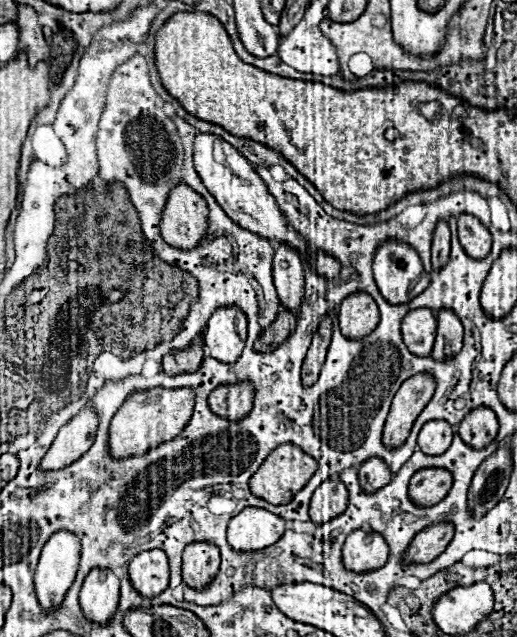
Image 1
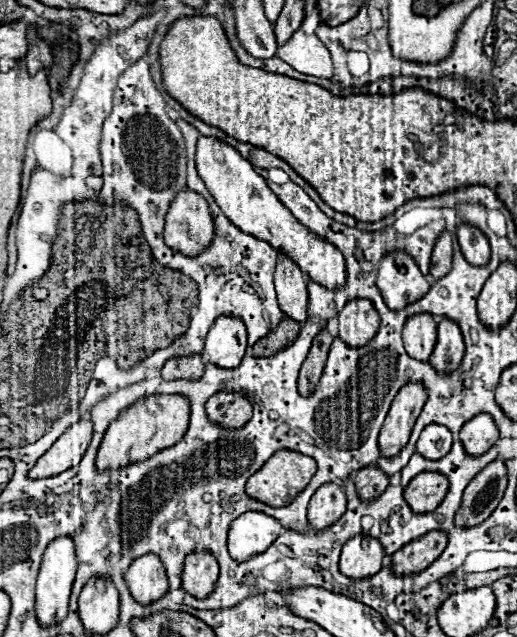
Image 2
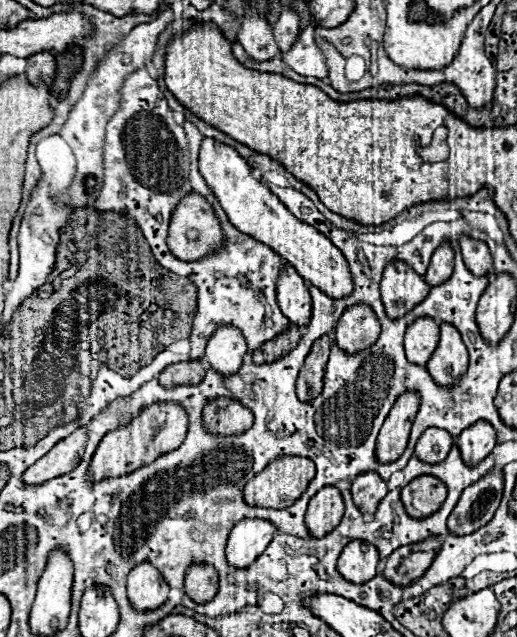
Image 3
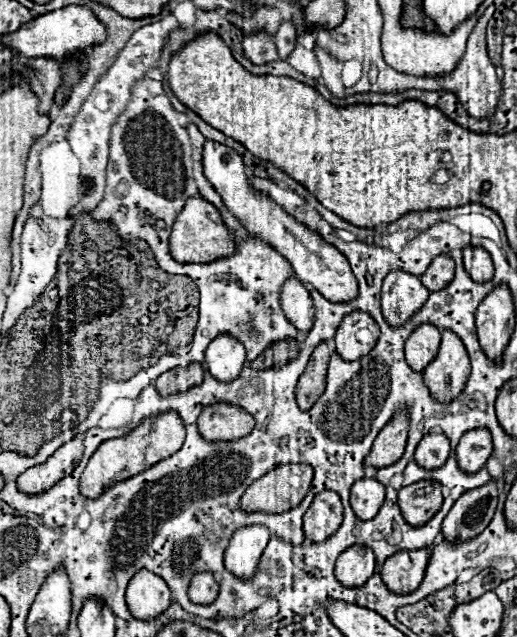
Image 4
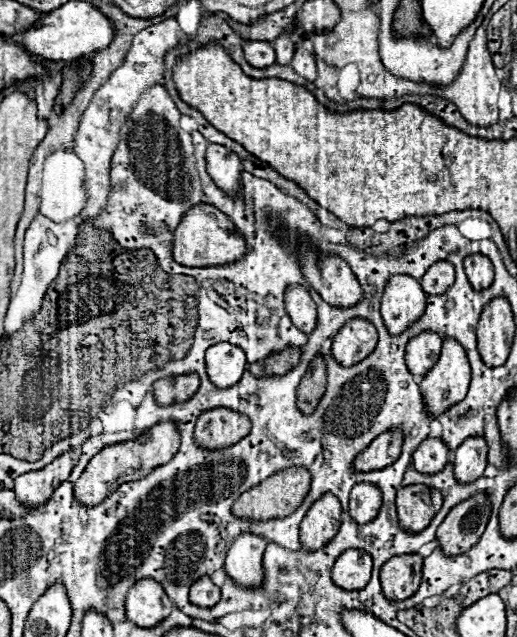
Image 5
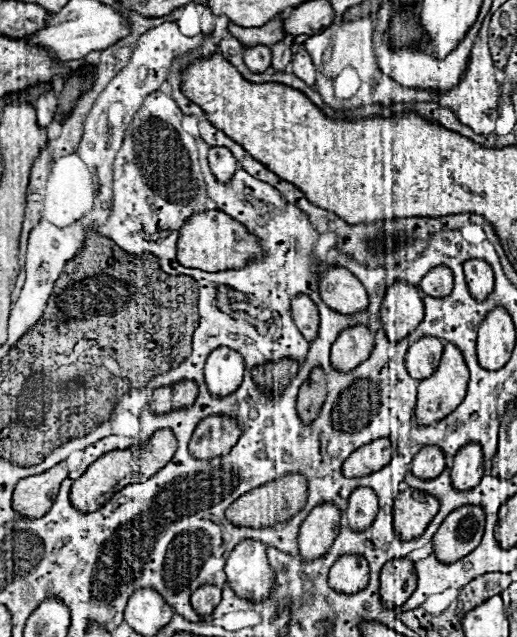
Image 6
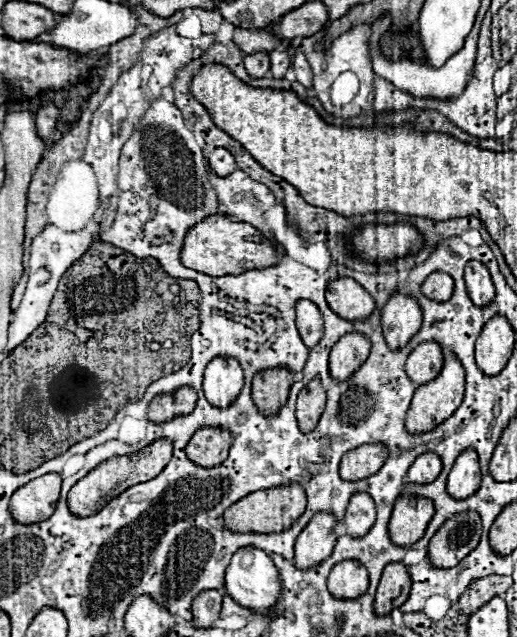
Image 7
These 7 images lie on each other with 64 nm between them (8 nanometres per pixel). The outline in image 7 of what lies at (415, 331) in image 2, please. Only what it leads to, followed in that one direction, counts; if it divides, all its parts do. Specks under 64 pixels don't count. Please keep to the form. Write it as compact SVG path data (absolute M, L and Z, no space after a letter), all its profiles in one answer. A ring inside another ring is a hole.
M434 340L422 342L410 352L406 360L406 372L410 380L420 386L426 384L428 380L434 380L440 374L442 364L444 364L444 356L440 344Z

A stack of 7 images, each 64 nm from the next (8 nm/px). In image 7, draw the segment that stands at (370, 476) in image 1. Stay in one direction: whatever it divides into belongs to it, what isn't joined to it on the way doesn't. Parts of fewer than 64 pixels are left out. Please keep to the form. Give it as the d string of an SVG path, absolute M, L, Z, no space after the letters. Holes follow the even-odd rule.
M356 492L346 510L346 532L350 536L364 536L376 520L376 504L368 492Z

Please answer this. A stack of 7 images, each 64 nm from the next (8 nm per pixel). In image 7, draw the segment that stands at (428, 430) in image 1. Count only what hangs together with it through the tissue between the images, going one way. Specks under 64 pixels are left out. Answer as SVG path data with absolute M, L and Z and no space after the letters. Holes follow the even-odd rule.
M426 452L420 454L414 464L408 470L408 480L410 482L418 482L418 484L426 484L438 478L438 474L442 472L442 460L438 454L434 452Z

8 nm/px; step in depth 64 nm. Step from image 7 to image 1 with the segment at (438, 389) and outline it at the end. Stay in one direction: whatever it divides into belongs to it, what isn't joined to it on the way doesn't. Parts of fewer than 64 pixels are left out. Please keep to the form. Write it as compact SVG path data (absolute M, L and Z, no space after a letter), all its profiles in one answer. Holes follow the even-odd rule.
M438 310L438 334L432 348L432 358L442 360L454 356L462 348L462 322L452 310Z

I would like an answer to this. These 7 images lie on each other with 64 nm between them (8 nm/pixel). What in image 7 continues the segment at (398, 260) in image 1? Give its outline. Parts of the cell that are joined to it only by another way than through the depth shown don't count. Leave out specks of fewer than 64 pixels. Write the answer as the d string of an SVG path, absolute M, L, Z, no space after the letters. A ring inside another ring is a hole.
M404 292L390 294L382 308L384 338L390 348L402 348L420 330L422 310L414 296Z

